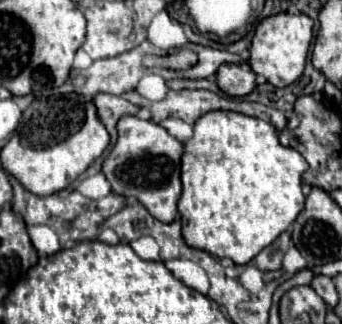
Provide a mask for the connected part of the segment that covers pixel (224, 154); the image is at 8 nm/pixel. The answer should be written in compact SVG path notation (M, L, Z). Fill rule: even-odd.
M225 110L203 114L195 122L195 132L185 142L181 158L183 192L179 198L179 214L185 244L217 258L229 258L239 266L249 264L265 246L285 232L303 210L301 174L307 168L309 164L297 150L279 144L277 132L269 122Z

